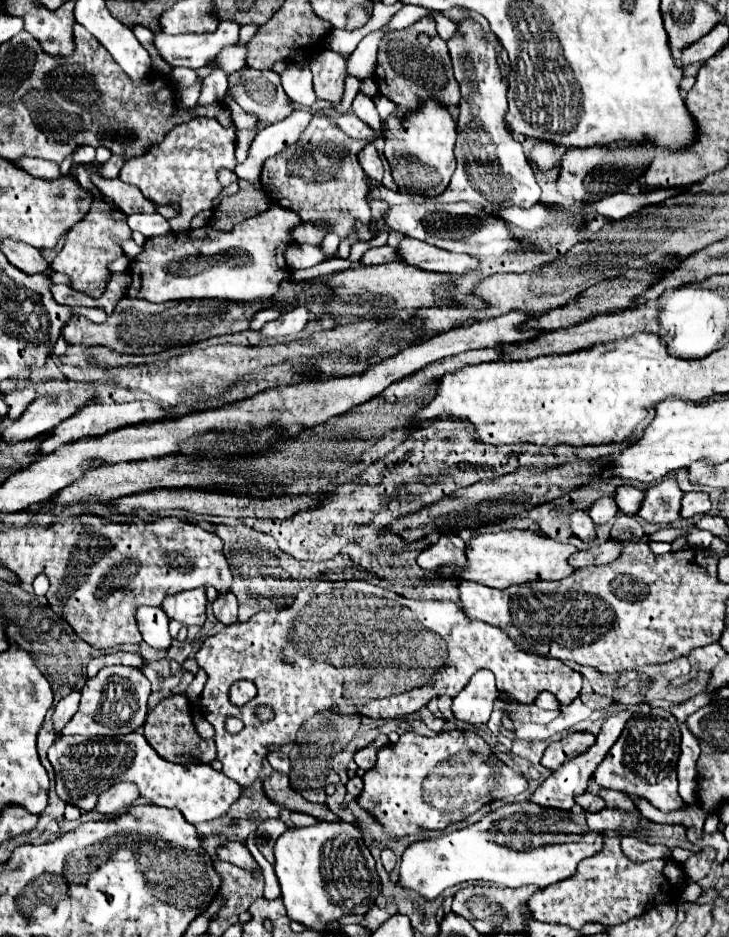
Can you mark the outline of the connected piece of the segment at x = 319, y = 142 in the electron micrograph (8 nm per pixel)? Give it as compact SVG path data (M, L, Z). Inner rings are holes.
M313 115L311 123L295 145L285 147L281 153L269 157L263 163L261 185L269 199L279 207L295 211L305 221L329 221L329 231L335 231L341 239L345 239L355 219L363 223L371 219L371 209L365 201L365 195L369 191L367 175L361 171L361 165L357 161L361 147L371 141L373 139L351 139L327 117Z

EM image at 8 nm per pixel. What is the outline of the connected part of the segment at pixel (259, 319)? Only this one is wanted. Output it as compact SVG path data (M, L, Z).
M285 306L281 309L277 310L265 310L262 312L259 312L255 317L250 321L249 327L253 331L259 331L261 327L266 323L267 321L275 320L277 319L281 314L291 311L292 307Z

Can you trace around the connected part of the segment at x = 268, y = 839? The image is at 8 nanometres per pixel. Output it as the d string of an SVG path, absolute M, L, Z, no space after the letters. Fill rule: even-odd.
M267 819L257 825L257 849L273 865L273 845L289 827L281 819Z

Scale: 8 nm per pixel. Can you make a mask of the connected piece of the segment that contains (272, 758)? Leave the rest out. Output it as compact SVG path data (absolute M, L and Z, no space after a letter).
M271 751L269 755L267 755L267 761L269 761L269 765L275 769L275 771L279 771L279 773L287 773L291 767L289 767L289 757L285 755L285 753L281 753L281 751Z

